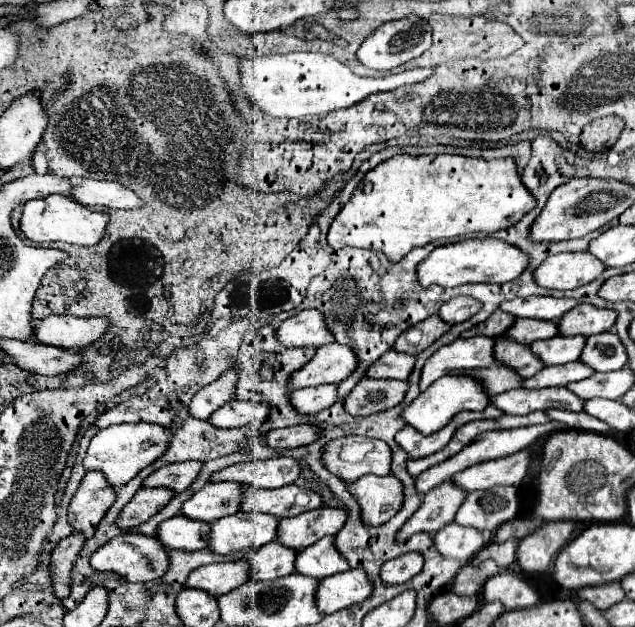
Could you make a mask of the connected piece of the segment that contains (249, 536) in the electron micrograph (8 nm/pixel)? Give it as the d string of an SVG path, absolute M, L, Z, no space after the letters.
M235 513L211 525L209 549L219 555L229 555L241 549L259 549L275 539L279 519L267 513Z

